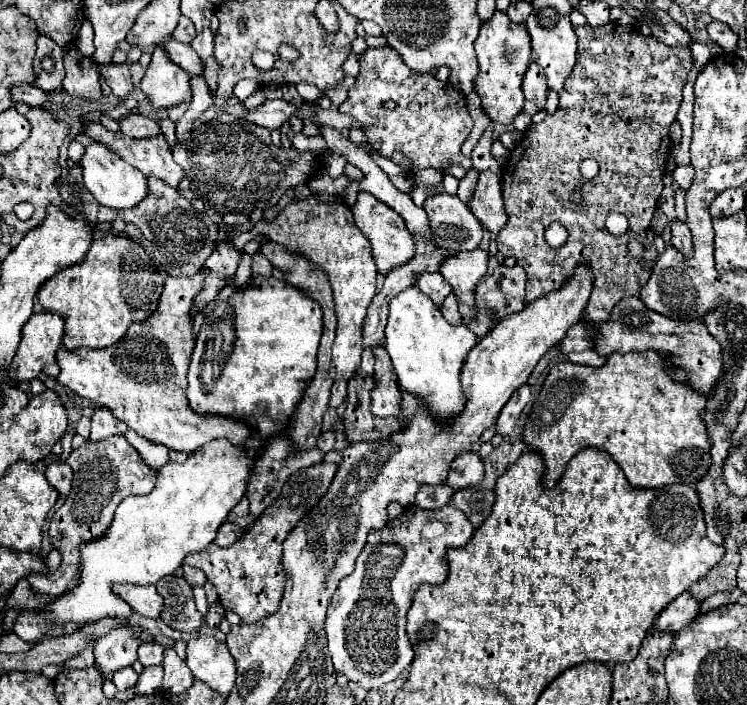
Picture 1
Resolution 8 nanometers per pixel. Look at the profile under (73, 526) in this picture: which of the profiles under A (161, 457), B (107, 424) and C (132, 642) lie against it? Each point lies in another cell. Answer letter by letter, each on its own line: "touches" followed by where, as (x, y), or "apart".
A: touches (137, 454)
B: touches (104, 438)
C: apart

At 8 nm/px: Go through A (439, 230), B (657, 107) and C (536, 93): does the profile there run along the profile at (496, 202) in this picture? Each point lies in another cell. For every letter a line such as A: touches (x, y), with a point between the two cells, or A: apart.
A: touches (475, 216)
B: touches (504, 204)
C: apart

